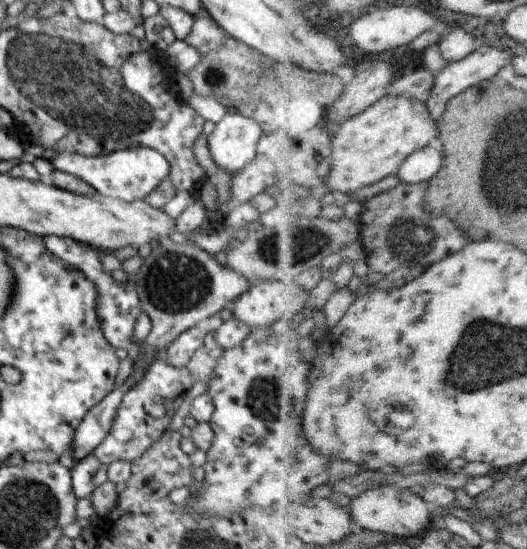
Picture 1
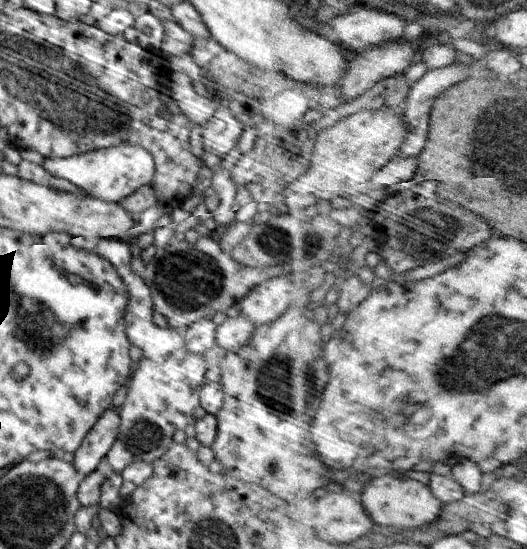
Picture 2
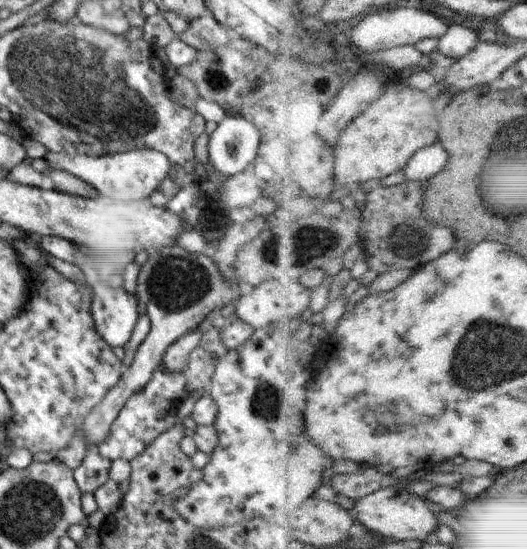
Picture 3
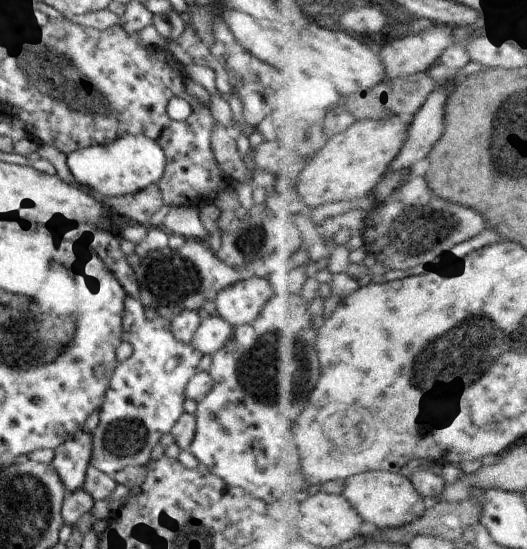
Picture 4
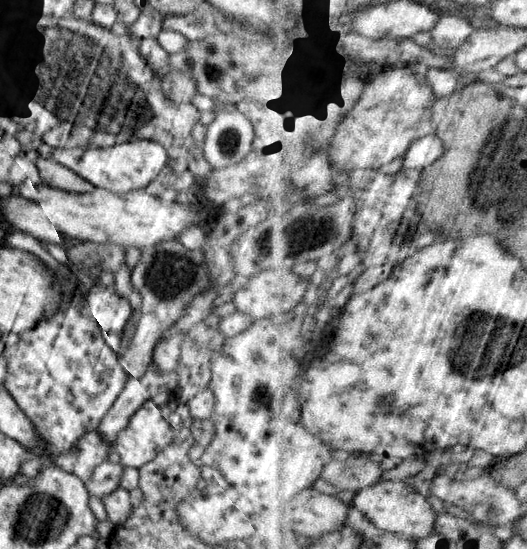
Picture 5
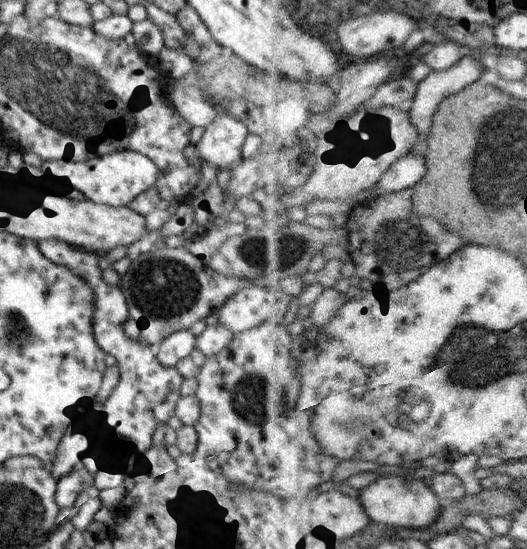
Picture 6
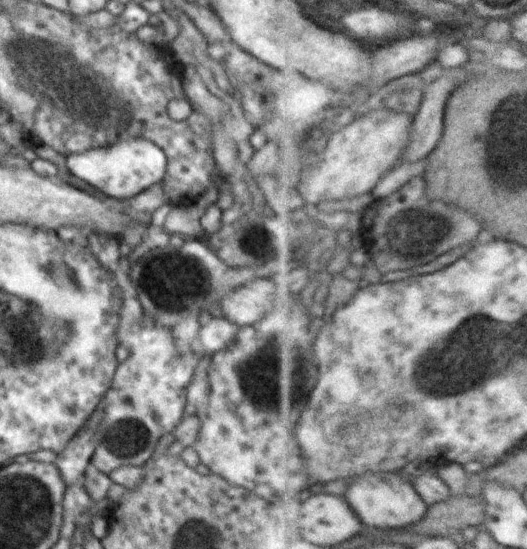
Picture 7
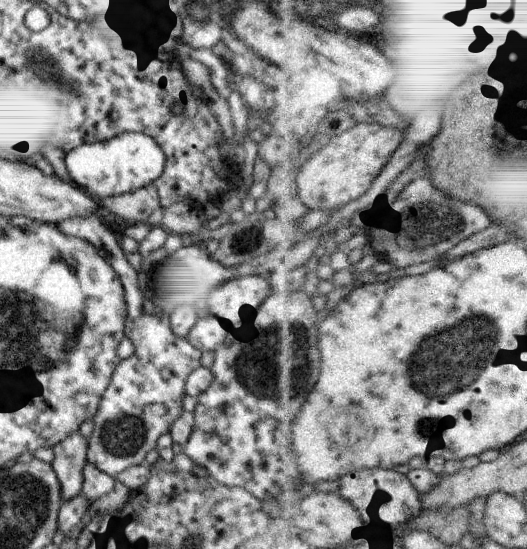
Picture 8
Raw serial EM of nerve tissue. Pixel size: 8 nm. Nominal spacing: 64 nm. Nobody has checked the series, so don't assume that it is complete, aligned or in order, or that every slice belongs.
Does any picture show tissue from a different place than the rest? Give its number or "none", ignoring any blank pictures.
none

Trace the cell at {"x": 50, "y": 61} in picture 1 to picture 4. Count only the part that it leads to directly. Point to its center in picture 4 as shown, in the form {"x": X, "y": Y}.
{"x": 73, "y": 87}

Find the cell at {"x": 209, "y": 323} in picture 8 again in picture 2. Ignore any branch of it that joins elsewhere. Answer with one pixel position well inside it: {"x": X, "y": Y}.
{"x": 232, "y": 334}

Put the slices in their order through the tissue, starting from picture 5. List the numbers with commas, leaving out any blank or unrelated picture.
5, 3, 1, 6, 2, 7, 4, 8

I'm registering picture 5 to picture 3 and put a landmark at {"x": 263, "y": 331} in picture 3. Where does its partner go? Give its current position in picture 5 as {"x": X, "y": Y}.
{"x": 257, "y": 322}

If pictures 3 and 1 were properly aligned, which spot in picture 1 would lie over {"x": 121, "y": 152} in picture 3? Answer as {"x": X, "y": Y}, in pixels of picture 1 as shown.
{"x": 121, "y": 152}

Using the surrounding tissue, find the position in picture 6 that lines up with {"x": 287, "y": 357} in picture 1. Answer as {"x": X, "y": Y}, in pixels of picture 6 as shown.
{"x": 275, "y": 363}

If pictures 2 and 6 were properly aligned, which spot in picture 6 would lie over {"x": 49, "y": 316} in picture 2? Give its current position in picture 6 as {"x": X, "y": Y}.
{"x": 24, "y": 324}

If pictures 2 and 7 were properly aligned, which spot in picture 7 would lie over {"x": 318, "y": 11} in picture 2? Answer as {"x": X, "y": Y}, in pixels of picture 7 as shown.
{"x": 331, "y": 9}

